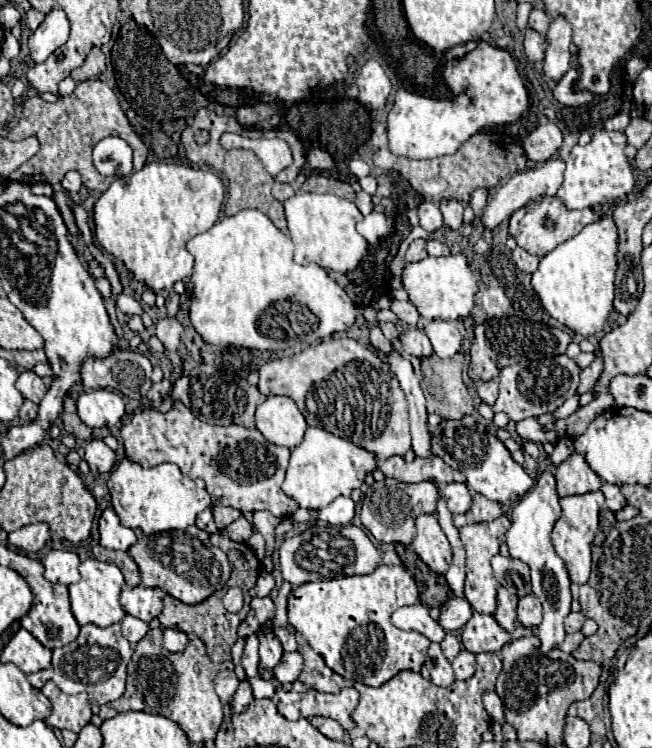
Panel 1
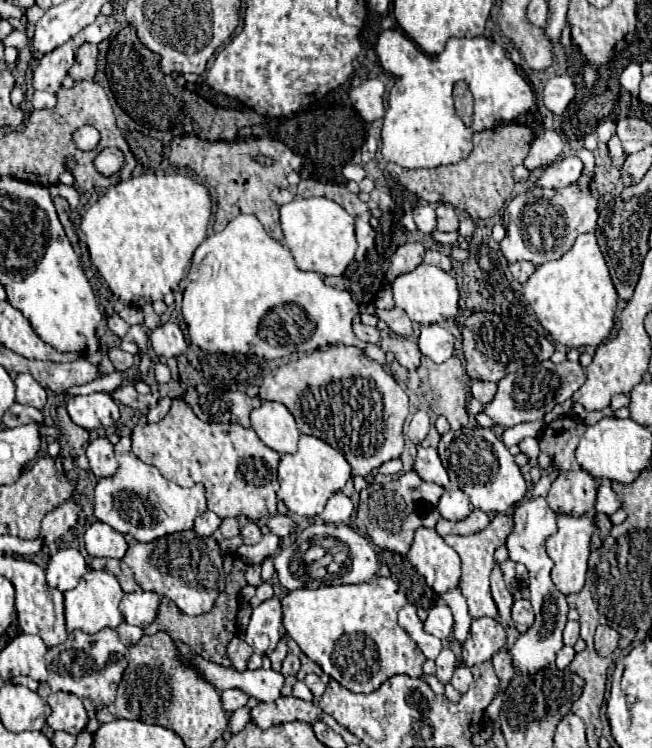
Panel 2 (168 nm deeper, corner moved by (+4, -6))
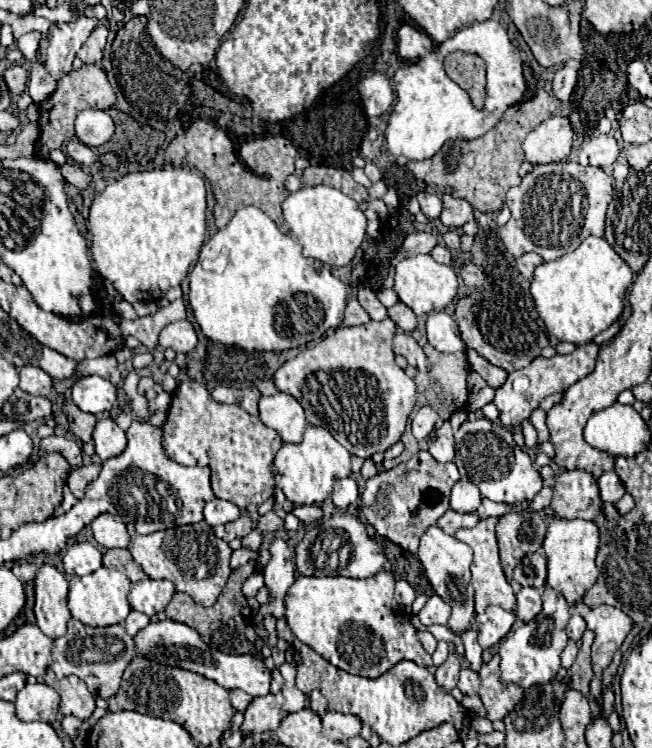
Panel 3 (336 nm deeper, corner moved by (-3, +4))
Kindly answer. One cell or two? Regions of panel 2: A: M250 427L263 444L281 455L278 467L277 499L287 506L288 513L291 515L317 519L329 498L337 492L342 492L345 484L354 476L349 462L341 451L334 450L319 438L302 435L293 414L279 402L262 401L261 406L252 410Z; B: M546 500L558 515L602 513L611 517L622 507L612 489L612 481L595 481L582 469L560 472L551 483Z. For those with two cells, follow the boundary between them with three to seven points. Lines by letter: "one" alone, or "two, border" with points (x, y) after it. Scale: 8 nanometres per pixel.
A: two, border (301, 434), (297, 440), (296, 449), (292, 453), (283, 453), (281, 455)
B: two, border (599, 482), (594, 502), (594, 510), (596, 512)

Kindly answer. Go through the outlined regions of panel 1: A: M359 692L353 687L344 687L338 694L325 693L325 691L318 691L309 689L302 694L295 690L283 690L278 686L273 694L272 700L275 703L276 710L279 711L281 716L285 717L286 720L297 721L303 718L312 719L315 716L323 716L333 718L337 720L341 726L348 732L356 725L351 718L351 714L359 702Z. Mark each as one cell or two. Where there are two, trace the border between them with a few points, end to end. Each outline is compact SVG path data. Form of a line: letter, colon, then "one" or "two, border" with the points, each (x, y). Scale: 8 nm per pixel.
A: one

